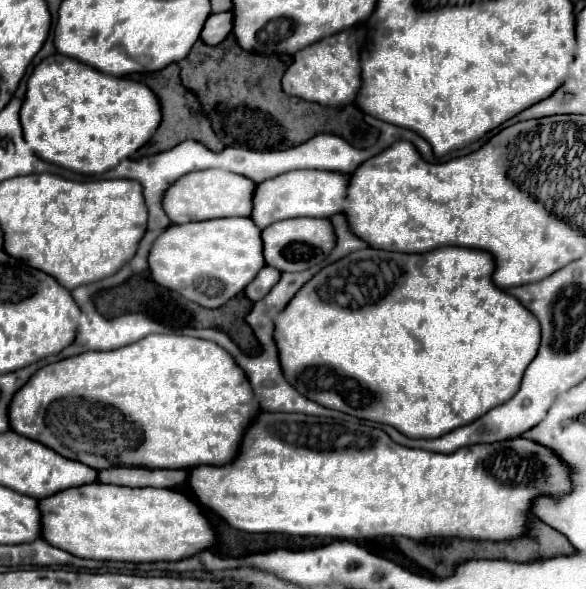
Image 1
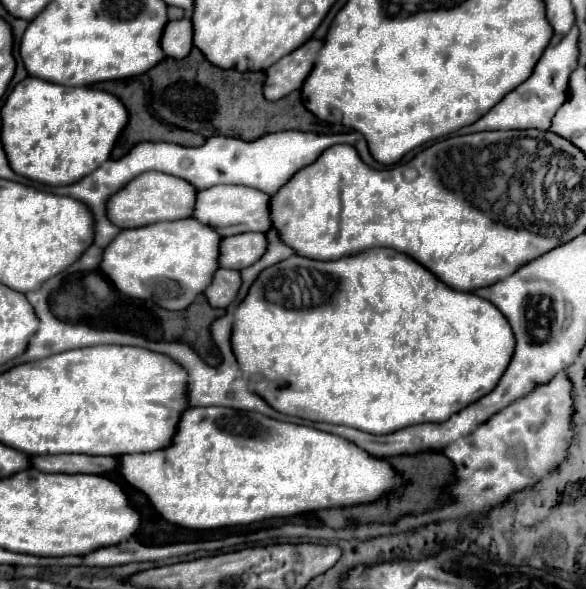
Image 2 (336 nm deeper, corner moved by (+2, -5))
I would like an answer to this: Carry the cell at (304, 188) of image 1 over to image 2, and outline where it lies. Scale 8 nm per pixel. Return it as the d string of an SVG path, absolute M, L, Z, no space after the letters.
M216 185L216 187L202 189L202 191L196 193L192 217L196 221L200 221L202 225L214 227L214 231L218 235L226 233L226 235L220 235L220 237L230 237L230 235L246 233L246 231L266 233L272 227L270 225L268 201L270 201L270 195L266 195L258 189L250 189L250 187L242 187L242 185Z

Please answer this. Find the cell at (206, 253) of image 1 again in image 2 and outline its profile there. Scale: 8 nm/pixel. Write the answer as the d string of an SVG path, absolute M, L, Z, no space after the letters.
M192 219L152 223L136 229L122 229L104 249L98 271L116 291L132 299L152 299L156 305L180 311L212 281L218 269L220 235Z

